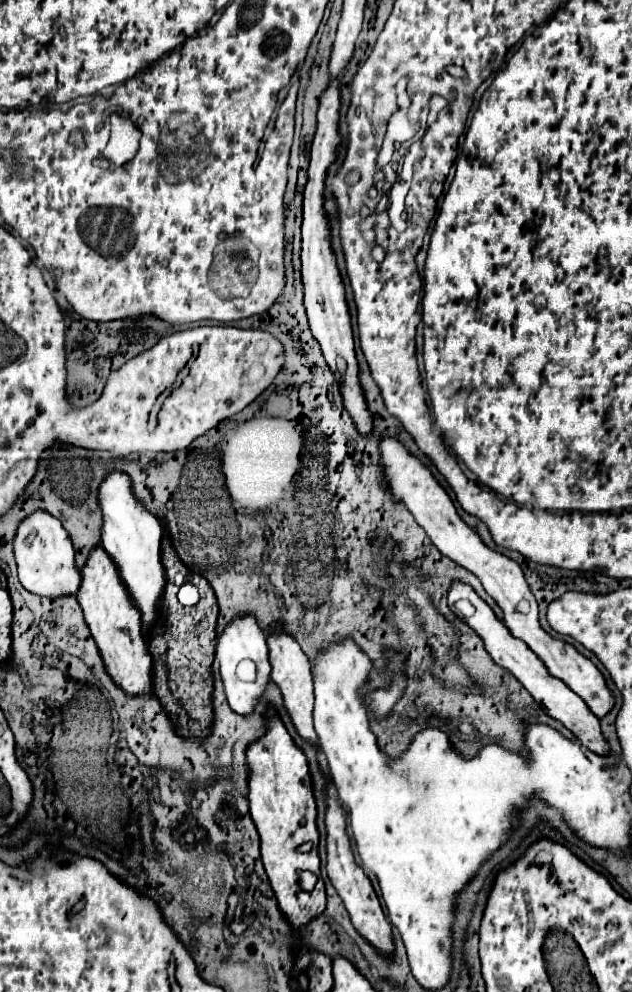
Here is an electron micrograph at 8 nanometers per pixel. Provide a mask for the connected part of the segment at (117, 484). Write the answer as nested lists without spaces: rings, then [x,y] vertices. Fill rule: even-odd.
[[[111,471],[99,485],[99,509],[103,517],[101,525],[101,545],[107,549],[115,565],[119,565],[119,575],[127,585],[131,597],[141,609],[143,615],[143,633],[147,635],[149,627],[159,617],[159,597],[165,587],[165,569],[161,565],[161,537],[163,529],[155,515],[135,497],[131,477],[123,471]]]

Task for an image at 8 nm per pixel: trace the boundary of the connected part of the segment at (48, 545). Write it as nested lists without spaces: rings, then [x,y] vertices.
[[[35,509],[29,517],[21,519],[17,527],[17,535],[13,539],[13,551],[19,567],[19,581],[27,591],[45,597],[77,593],[81,577],[75,567],[75,559],[73,559],[75,551],[71,539],[67,537],[67,531],[57,521],[57,517],[53,517],[45,509]]]

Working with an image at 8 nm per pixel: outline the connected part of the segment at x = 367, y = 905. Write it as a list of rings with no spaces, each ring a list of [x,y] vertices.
[[[329,785],[329,801],[327,801],[329,809],[327,809],[327,875],[333,883],[333,887],[337,889],[339,897],[345,903],[345,909],[349,911],[349,917],[355,925],[355,929],[369,941],[375,945],[377,951],[381,951],[383,955],[391,955],[393,953],[393,937],[391,937],[391,923],[385,919],[379,899],[373,891],[373,885],[369,881],[369,877],[365,875],[365,871],[355,863],[353,853],[351,853],[351,843],[349,843],[349,835],[347,835],[347,815],[341,809],[341,803],[335,795],[335,787]]]

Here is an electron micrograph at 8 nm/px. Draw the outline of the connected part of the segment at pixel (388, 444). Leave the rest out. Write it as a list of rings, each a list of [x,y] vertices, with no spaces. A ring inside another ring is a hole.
[[[397,439],[381,441],[381,461],[383,461],[383,469],[389,477],[391,493],[405,503],[405,507],[413,513],[415,521],[425,529],[429,539],[435,543],[435,547],[443,555],[451,557],[453,561],[457,561],[459,565],[463,565],[465,569],[469,569],[471,573],[475,573],[481,579],[485,591],[503,609],[503,621],[505,621],[505,625],[509,625],[511,633],[517,639],[525,641],[539,655],[539,659],[547,665],[549,673],[553,677],[559,677],[561,681],[565,681],[587,703],[587,707],[597,717],[607,715],[613,707],[613,697],[605,685],[605,677],[595,667],[595,663],[591,659],[587,659],[585,655],[581,655],[571,643],[565,643],[565,641],[551,637],[549,633],[543,631],[543,627],[539,625],[537,599],[531,593],[529,583],[525,581],[521,565],[503,553],[489,549],[481,541],[479,533],[459,517],[451,497],[437,483],[437,479],[431,475],[431,471],[417,457],[413,457]],[[523,603],[529,603],[529,607],[523,609]]]

